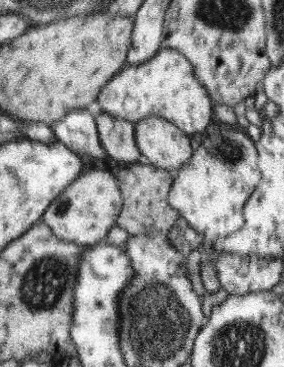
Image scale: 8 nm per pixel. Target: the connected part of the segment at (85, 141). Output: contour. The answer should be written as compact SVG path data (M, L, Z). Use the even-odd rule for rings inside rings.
M74 109L50 126L56 139L78 154L104 158L108 154L100 144L96 118L87 109Z

